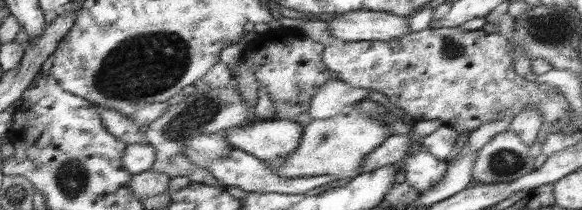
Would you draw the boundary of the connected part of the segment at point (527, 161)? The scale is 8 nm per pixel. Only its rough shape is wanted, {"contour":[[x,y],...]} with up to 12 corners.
{"contour":[[507,129],[478,149],[474,183],[531,173],[530,146]]}

